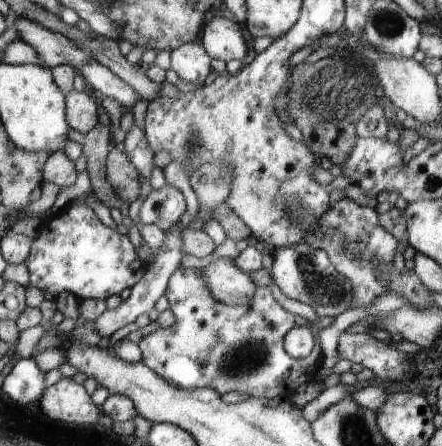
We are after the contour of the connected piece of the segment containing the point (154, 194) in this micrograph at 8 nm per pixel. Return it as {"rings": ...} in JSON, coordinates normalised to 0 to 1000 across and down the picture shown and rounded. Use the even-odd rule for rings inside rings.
{"rings":[[[382,413],[360,426],[344,426],[312,475],[321,502],[348,502],[367,518],[380,518],[389,507],[416,493],[421,448],[412,430]]]}

